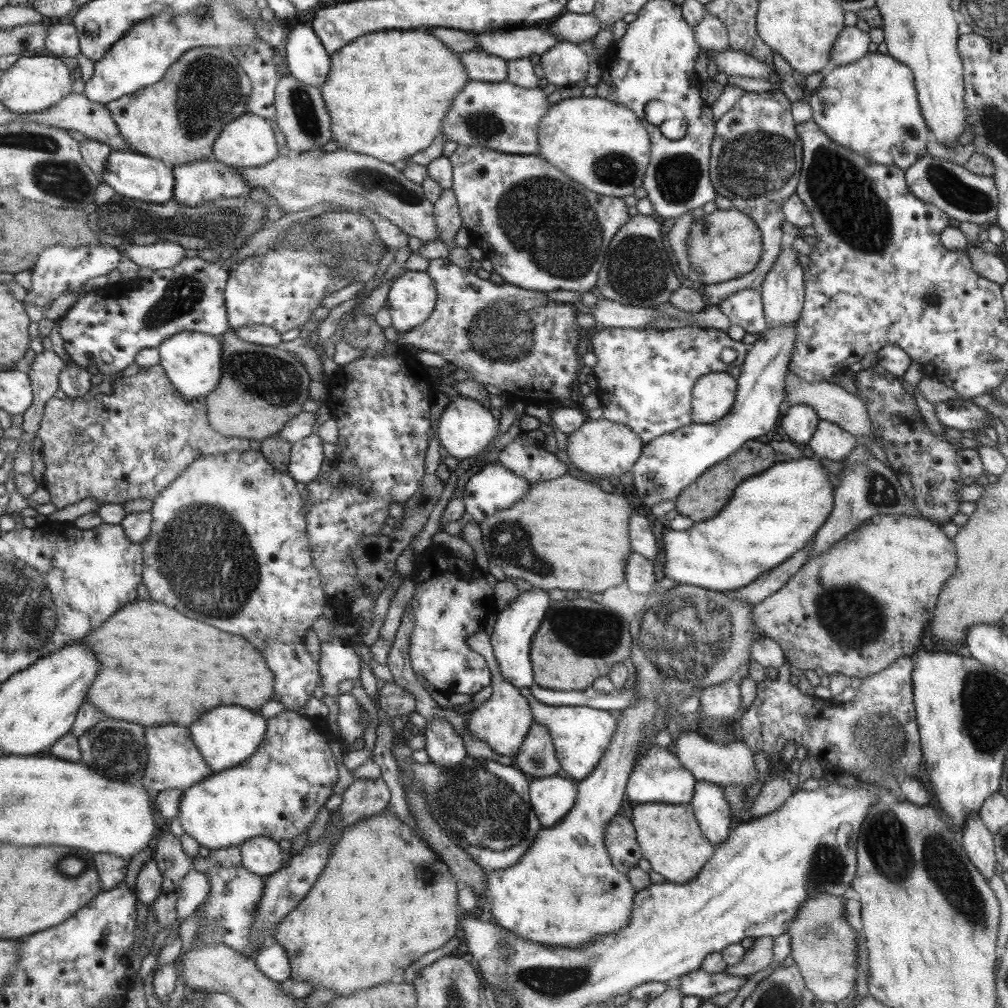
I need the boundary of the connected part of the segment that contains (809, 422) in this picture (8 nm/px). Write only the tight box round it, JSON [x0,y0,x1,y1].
[780,404,819,446]

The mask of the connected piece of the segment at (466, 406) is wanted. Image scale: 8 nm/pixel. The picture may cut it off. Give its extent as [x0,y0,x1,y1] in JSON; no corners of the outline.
[436,396,499,461]

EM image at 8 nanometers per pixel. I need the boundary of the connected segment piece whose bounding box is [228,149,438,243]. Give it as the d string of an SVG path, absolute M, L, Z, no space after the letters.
M337 149L321 156L311 156L307 152L291 153L253 168L233 165L228 165L228 168L238 170L253 190L264 188L287 214L307 210L321 202L329 202L337 208L345 206L352 212L370 208L408 237L412 236L422 243L438 240L435 206L424 197L420 184L410 181L392 164L379 161L376 157Z

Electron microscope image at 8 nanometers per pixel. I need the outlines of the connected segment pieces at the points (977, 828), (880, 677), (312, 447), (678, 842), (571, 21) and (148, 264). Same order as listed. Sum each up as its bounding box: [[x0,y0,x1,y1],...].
[[962,814,995,881],[736,657,924,780],[289,433,325,483],[632,802,714,884],[548,12,601,45],[121,240,187,271]]

